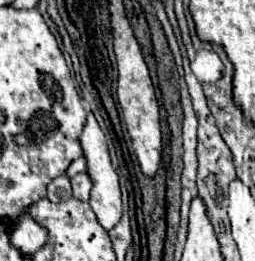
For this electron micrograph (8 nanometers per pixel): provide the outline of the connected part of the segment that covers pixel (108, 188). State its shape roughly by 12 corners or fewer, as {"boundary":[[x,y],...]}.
{"boundary":[[93,113],[81,133],[89,205],[105,231],[121,221],[119,177]]}

